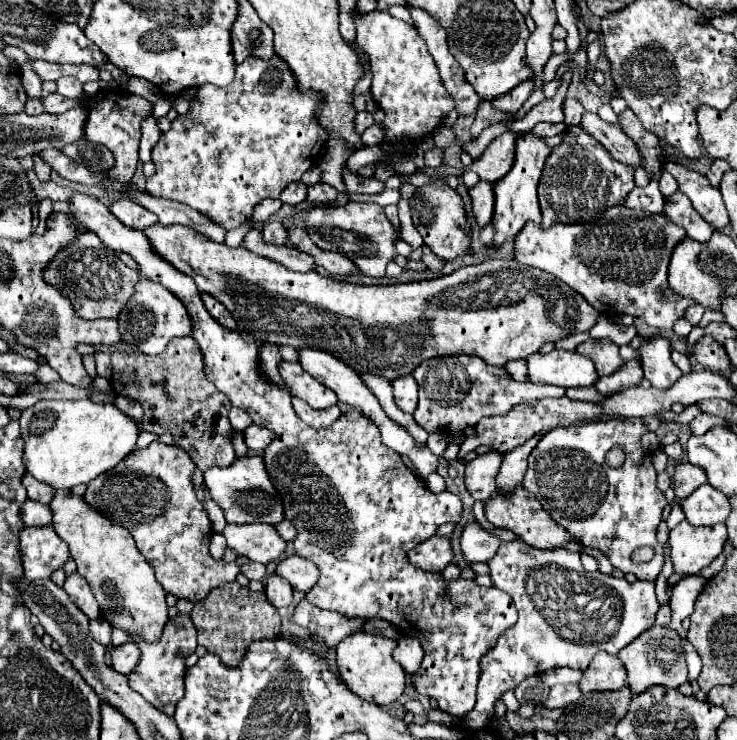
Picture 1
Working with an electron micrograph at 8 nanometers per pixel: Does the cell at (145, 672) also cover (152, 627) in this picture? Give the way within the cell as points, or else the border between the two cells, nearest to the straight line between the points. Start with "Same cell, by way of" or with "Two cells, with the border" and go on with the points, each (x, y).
Two cells, with the border (130, 637), (140, 637), (141, 640), (148, 641), (149, 644), (157, 643), (161, 639), (163, 630), (170, 619)

